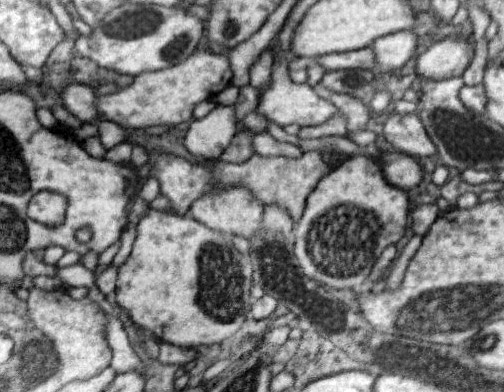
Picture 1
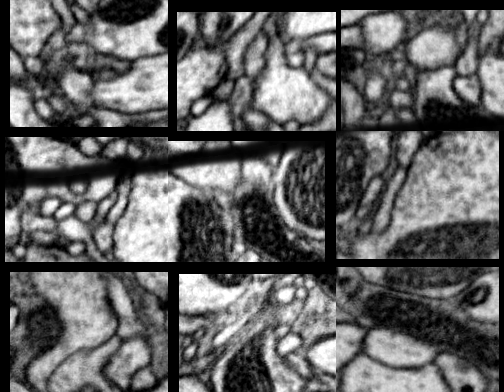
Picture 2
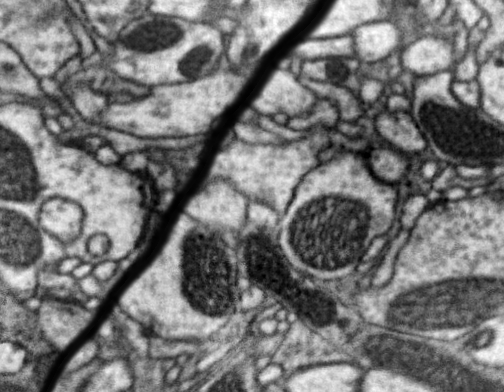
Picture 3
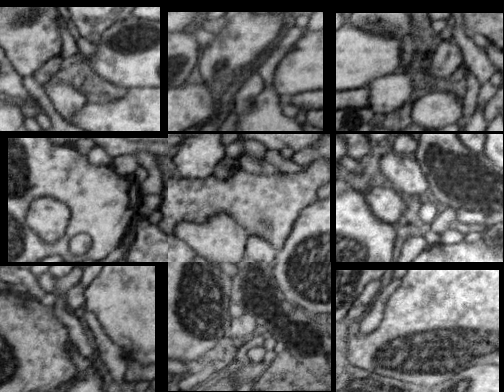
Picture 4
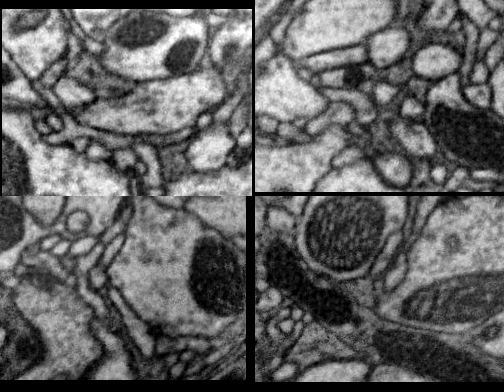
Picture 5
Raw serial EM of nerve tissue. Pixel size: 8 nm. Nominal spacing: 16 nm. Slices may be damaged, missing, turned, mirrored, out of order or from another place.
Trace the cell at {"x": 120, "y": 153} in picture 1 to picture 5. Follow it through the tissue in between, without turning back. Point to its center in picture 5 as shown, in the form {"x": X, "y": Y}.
{"x": 125, "y": 160}

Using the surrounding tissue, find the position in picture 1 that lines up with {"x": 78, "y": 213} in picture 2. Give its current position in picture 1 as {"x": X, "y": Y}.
{"x": 82, "y": 261}

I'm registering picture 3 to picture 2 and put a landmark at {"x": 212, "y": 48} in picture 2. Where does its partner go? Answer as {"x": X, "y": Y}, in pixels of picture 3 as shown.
{"x": 236, "y": 68}

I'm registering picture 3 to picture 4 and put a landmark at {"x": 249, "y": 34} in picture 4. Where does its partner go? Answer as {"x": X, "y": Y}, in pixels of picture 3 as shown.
{"x": 275, "y": 19}

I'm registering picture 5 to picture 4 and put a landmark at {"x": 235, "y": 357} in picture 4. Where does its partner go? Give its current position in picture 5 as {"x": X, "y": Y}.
{"x": 264, "y": 330}

